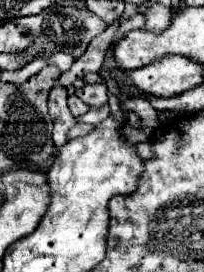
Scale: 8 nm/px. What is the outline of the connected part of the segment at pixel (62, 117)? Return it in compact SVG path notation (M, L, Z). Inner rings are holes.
M59 83L49 93L49 115L53 119L53 143L59 149L67 141L67 131L77 123L67 107L67 89Z

